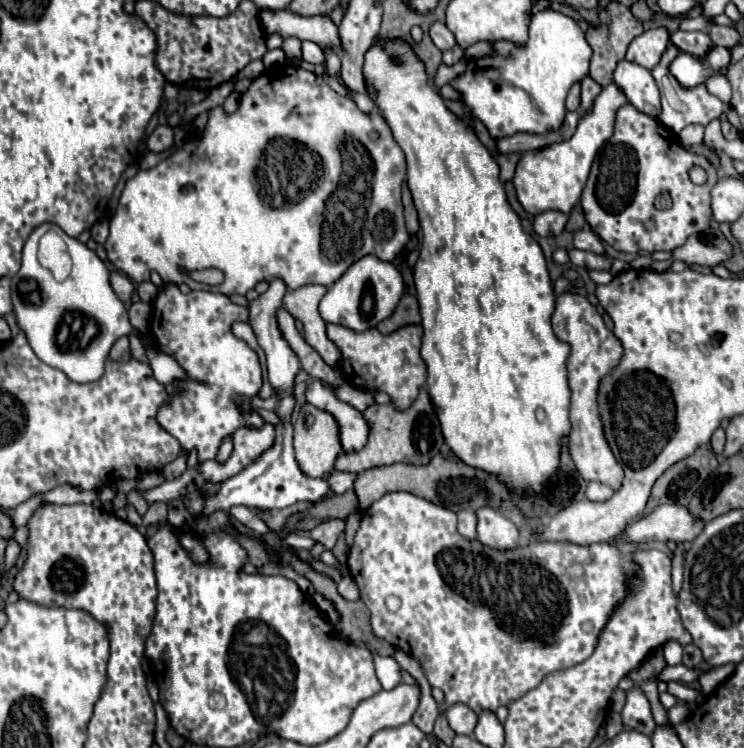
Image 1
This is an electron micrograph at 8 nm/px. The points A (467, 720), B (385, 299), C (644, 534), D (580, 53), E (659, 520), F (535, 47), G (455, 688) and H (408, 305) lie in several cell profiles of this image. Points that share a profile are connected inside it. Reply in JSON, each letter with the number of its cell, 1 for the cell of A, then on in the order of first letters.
{"A":1,"B":2,"C":3,"D":4,"E":3,"F":4,"G":5,"H":6}

